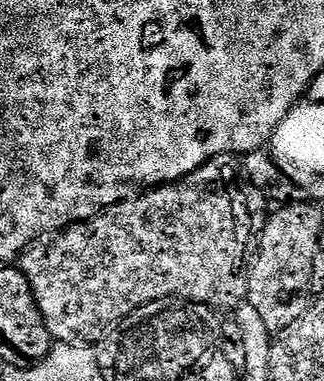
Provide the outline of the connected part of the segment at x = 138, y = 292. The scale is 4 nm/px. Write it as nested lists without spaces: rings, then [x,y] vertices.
[[[220,155],[177,183],[165,183],[131,199],[123,199],[99,211],[92,219],[73,223],[25,249],[19,256],[18,266],[26,281],[30,281],[34,301],[38,301],[42,321],[46,321],[46,329],[53,340],[56,343],[95,344],[135,308],[156,303],[159,299],[185,299],[220,313],[241,306],[248,298],[248,280],[244,272],[246,256],[257,230],[259,207],[265,206],[266,200],[257,187],[238,173],[237,167],[237,156]]]

